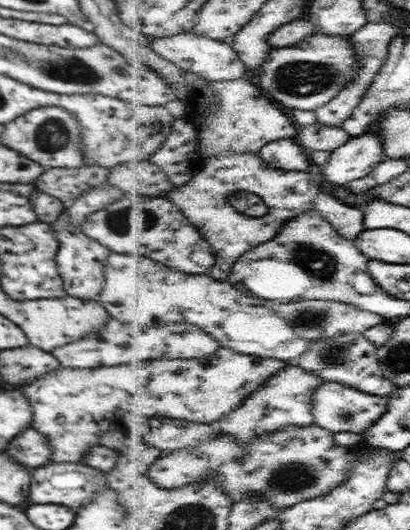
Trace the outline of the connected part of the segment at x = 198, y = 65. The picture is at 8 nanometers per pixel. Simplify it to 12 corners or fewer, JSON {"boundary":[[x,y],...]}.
{"boundary":[[183,32],[153,38],[166,59],[205,81],[237,80],[249,67],[232,40]]}

